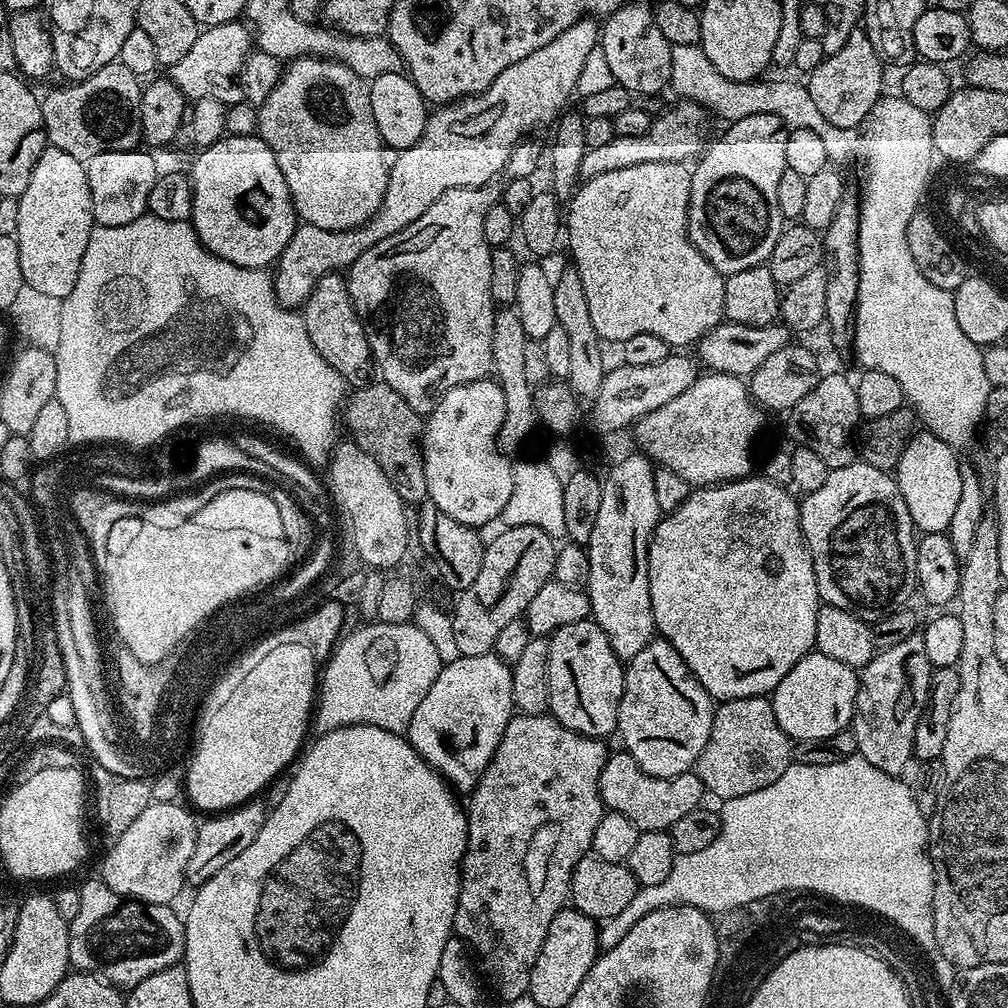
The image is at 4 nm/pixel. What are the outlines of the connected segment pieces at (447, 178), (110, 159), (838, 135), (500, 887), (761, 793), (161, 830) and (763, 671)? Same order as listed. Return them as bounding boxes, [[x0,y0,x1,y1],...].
[[272,18,601,309],[86,150,158,226],[670,44,994,450],[454,714,610,1002],[599,755,934,948],[102,802,198,905],[648,474,822,701]]

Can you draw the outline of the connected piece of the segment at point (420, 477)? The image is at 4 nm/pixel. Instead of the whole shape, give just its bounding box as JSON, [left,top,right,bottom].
[346,382,428,506]

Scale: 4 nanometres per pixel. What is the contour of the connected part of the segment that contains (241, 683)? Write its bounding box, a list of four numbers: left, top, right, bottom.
[186,644,318,814]

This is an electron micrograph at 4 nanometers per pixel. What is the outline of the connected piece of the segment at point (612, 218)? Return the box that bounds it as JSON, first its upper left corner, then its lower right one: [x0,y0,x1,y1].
[566,162,725,346]

